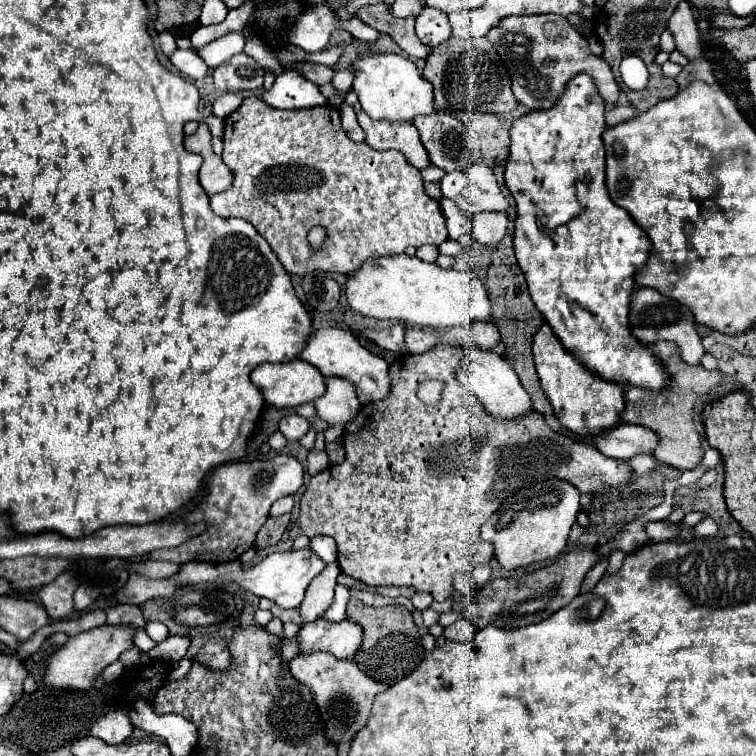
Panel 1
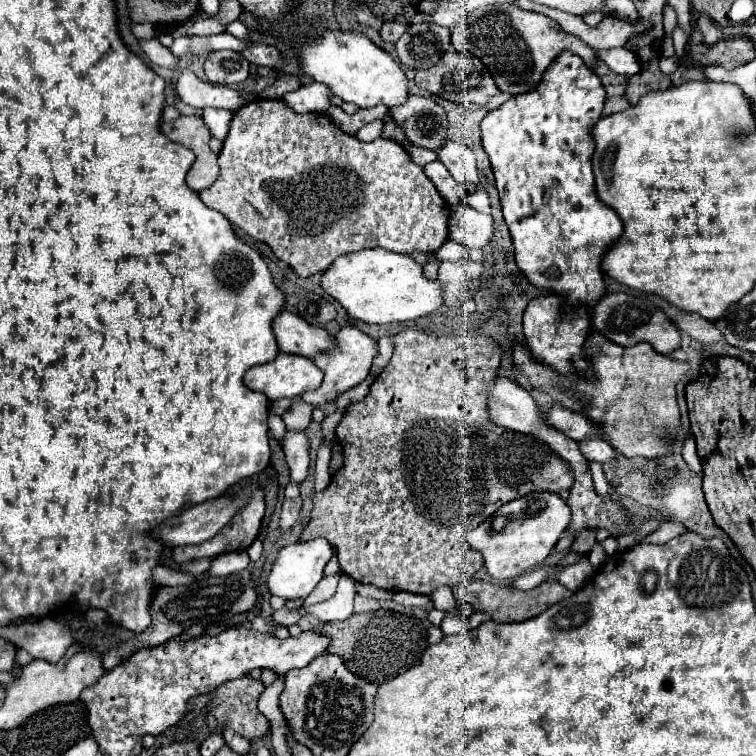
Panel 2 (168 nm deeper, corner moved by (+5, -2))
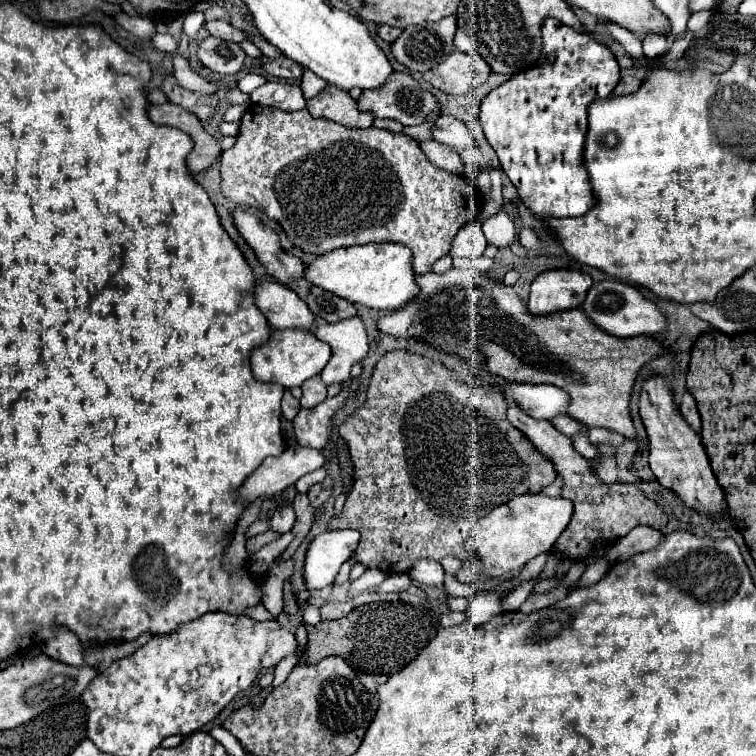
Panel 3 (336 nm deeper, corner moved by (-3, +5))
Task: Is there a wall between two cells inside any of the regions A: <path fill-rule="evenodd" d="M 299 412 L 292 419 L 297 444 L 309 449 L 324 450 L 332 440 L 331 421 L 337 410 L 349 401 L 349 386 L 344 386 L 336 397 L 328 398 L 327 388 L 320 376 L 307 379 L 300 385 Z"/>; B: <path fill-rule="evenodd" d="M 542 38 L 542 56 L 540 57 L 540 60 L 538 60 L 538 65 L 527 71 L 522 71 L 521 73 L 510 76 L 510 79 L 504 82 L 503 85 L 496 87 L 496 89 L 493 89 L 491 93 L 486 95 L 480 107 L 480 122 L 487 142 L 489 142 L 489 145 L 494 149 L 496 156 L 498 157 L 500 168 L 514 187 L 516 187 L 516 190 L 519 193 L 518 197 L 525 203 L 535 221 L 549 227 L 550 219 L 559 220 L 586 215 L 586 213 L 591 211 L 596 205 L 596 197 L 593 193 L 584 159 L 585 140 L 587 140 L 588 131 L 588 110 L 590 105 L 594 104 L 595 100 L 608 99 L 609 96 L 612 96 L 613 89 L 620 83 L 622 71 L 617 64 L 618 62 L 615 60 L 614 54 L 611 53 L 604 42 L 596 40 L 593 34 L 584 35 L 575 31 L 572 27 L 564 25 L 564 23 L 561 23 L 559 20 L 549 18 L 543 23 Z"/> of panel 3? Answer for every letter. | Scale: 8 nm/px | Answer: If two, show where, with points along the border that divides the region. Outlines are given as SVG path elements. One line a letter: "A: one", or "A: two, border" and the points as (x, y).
A: two, border (327, 398), (314, 406), (300, 408)
B: one

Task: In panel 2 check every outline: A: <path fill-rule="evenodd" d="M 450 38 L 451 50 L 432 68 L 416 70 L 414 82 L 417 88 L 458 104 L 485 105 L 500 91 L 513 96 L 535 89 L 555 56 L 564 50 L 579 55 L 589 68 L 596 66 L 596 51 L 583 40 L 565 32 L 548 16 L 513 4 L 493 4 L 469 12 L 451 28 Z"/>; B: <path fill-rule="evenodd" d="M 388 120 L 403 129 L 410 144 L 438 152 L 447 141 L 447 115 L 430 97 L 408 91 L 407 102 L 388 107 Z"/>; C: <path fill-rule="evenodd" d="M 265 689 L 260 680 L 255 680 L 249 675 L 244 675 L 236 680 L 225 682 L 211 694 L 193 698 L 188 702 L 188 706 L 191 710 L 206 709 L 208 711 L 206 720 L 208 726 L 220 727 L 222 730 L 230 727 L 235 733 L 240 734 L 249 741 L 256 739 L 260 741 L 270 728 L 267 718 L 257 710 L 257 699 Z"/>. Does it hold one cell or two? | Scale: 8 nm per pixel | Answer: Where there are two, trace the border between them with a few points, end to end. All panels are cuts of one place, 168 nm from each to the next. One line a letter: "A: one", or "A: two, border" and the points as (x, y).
A: two, border (451, 50), (458, 50), (475, 56), (486, 67), (499, 91)
B: one
C: one

